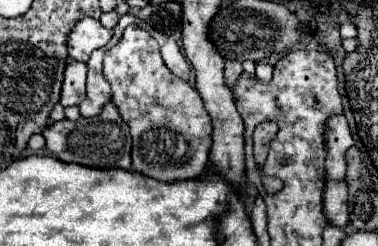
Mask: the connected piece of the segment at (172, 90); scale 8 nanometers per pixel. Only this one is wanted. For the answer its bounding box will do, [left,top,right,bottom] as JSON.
[103,26,211,182]

